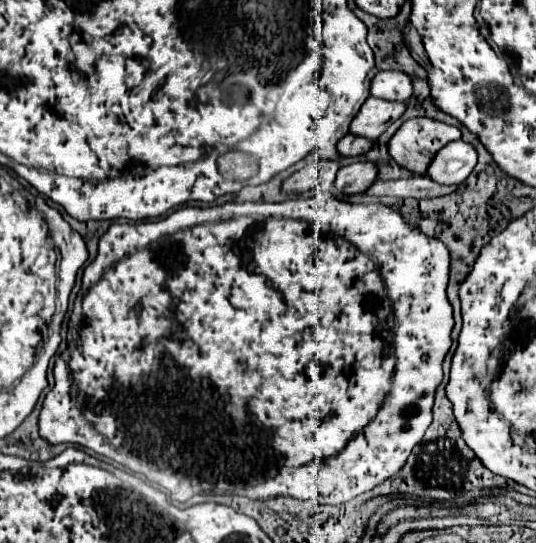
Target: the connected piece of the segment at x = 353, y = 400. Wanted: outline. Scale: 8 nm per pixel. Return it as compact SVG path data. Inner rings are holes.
M317 194L317 198L313 196L313 198L295 198L295 200L285 200L285 202L275 202L275 204L271 204L271 202L229 202L229 204L223 204L223 206L215 206L215 208L193 208L193 206L187 206L187 208L181 208L181 210L177 210L177 212L173 212L173 214L169 214L167 218L161 218L161 220L157 220L157 222L139 222L139 224L111 224L109 226L109 230L101 236L101 240L99 240L99 250L97 250L97 256L95 256L95 260L83 270L83 278L81 290L75 300L74 308L72 314L70 316L70 320L83 320L83 316L85 316L85 320L87 320L87 326L83 328L83 332L77 332L74 335L74 331L78 331L81 326L78 326L78 323L72 324L72 328L68 332L68 343L69 346L67 350L61 353L57 359L55 360L55 365L53 368L53 376L55 376L55 386L53 386L53 390L45 396L45 400L43 400L43 408L41 408L41 414L39 414L39 432L41 432L41 438L45 438L45 442L49 442L51 446L57 446L57 444L77 444L77 446L83 446L83 448L89 448L89 450L93 450L95 454L99 454L99 456L103 456L103 458L111 458L111 460L115 460L115 450L111 448L111 446L115 446L117 448L117 478L121 478L121 480L125 480L127 484L131 484L133 488L135 488L135 478L141 478L149 488L153 488L153 490L157 490L157 492L161 492L163 494L163 500L161 500L161 510L163 510L163 515L165 518L170 518L171 513L173 513L173 506L170 506L170 498L173 502L187 502L191 496L195 496L195 494L235 494L235 496L245 496L245 498L251 498L251 500L271 500L271 498L277 498L277 496L289 496L289 498L297 498L297 500L317 500L319 504L333 504L333 506L337 506L337 504L345 504L345 502L349 502L349 500L353 500L355 496L359 496L359 494L363 494L363 492L369 492L369 490L373 490L375 486L379 486L379 484L383 484L387 478L391 478L391 476L395 476L403 466L405 466L405 460L409 458L409 454L411 454L411 450L413 450L413 446L417 446L419 442L421 442L421 436L425 434L425 430L429 428L429 424L433 422L433 400L435 400L435 388L441 384L441 380L443 380L443 372L441 372L441 364L443 364L443 358L445 358L445 354L447 354L447 350L449 350L449 346L451 346L451 330L453 330L453 310L451 310L451 304L449 304L449 300L447 300L447 294L445 294L445 290L447 290L447 282L449 282L449 250L445 248L445 244L441 244L441 240L437 240L437 238L433 238L433 236L425 236L425 234L421 234L419 232L419 228L417 226L413 226L413 224L409 224L399 212L395 212L391 206L385 206L385 204L351 204L351 202L347 202L347 200L339 200L337 196L333 196L333 194ZM369 256L377 262L377 266L379 266L379 272L383 274L383 280L385 280L385 284L383 284L383 280L381 280L381 274L377 272L377 266L373 264L373 260L369 258ZM67 360L69 360L69 368L71 368L71 378L73 378L73 384L81 390L81 392L85 392L87 396L91 396L91 398L95 398L95 400L103 400L103 398L107 398L107 394L109 394L109 390L113 390L115 386L117 386L117 390L119 392L123 392L123 410L117 410L117 412L113 412L113 416L115 416L115 420L117 420L117 432L115 432L115 438L113 440L109 440L111 442L111 446L103 440L103 436L99 434L99 432L95 432L95 428L93 426L89 426L89 422L83 418L83 414L79 412L79 408L75 406L75 402L71 400L71 394L69 394L69 386L71 386L71 378L69 378L69 368L67 368ZM395 370L395 374L393 374L393 388L391 388L391 392L389 392L389 372L393 372ZM159 380L169 380L169 386L163 386L163 382L159 382ZM171 388L175 388L175 392L181 392L181 402L189 402L189 406L185 408L185 410L181 410L181 408L177 408L177 400L171 400L173 398L173 392L171 392ZM259 426L261 428L265 428L265 430L269 430L271 432L271 446L269 448L273 448L277 454L281 454L283 456L283 466L281 464L273 464L273 460L275 460L275 454L273 454L273 450L267 450L267 444L261 444L261 440L259 440Z

